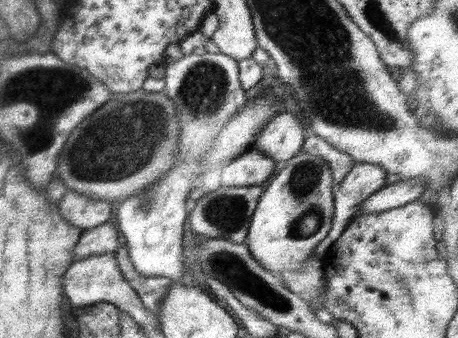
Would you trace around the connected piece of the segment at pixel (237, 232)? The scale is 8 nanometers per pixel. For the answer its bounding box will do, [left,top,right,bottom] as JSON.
[188,185,262,244]

